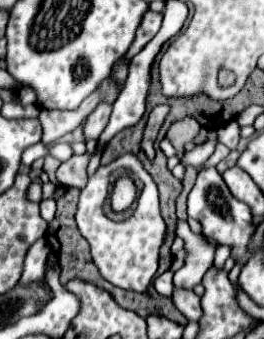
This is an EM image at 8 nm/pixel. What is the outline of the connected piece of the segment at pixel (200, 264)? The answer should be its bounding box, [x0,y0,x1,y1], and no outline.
[173,219,215,289]

